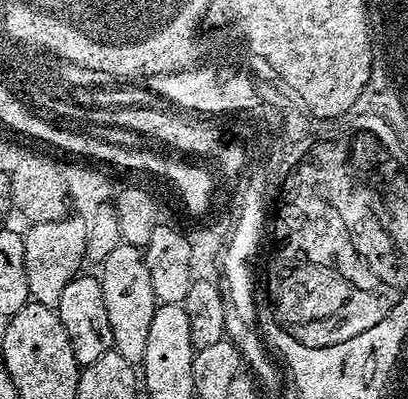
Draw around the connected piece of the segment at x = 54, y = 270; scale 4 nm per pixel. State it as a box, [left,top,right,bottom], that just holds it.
[23,216,86,307]

